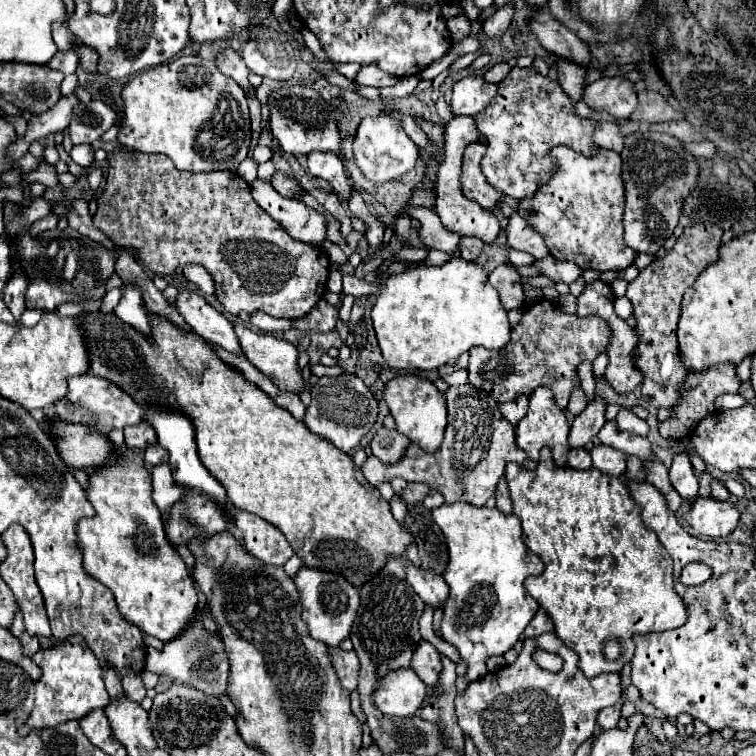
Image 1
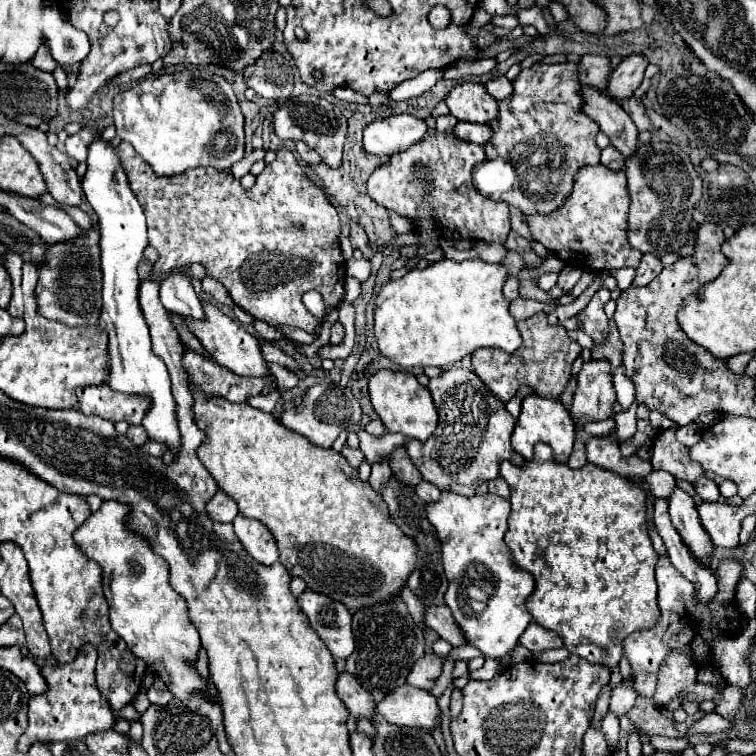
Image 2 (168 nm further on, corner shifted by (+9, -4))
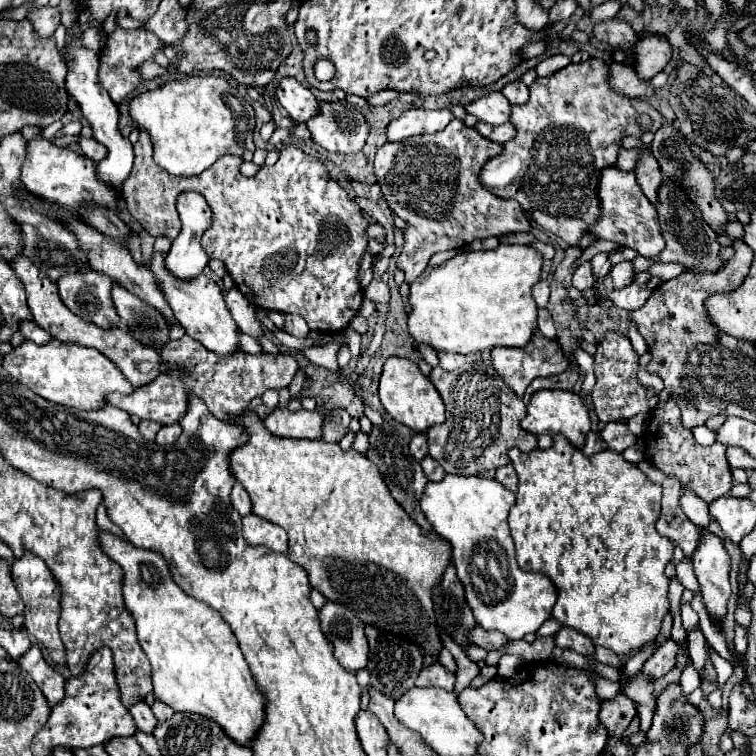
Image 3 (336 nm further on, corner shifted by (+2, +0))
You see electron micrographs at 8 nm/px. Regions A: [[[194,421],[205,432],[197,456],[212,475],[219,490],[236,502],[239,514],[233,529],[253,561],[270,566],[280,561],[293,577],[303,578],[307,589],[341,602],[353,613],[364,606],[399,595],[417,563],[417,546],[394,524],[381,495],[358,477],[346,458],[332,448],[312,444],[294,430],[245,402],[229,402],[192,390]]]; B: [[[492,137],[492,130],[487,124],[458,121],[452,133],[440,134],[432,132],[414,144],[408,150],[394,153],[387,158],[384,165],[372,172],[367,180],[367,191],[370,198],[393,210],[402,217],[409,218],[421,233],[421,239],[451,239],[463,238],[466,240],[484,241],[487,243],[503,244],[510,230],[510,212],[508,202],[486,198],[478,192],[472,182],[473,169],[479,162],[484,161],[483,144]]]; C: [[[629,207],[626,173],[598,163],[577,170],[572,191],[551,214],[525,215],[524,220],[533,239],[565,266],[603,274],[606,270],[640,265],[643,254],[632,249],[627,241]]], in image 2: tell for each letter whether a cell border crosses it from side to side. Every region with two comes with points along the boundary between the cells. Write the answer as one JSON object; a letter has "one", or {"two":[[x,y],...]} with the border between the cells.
{"A":{"two":[[239,514],[257,519],[267,529],[275,542],[279,560]]},"B":{"two":[[451,133],[461,140],[482,145]]},"C":"one"}

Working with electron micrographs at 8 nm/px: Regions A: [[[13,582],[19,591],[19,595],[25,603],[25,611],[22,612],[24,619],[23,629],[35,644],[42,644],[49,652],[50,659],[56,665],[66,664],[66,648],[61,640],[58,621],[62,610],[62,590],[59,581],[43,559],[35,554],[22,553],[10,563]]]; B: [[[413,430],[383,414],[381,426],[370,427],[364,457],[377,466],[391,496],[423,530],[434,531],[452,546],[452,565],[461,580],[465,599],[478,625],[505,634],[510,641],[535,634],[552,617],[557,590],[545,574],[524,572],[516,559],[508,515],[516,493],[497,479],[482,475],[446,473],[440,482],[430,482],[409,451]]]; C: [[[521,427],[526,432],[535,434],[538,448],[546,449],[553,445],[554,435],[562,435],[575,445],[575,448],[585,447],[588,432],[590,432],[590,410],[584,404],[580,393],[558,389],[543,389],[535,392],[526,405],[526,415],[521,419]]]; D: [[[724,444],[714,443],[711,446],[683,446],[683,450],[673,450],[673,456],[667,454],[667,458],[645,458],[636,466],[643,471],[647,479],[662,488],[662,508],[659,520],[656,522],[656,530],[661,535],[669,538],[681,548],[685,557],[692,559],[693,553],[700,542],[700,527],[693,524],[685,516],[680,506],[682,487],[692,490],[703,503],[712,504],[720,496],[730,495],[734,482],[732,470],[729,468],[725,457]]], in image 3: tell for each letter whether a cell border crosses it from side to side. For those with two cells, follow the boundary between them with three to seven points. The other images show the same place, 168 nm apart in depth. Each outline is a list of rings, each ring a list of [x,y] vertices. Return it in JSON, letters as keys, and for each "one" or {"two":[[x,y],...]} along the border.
{"A":"one","B":{"two":[[427,480],[423,486],[418,505],[432,530]]},"C":"one","D":{"two":[[645,459],[668,475],[673,475],[682,486]]}}

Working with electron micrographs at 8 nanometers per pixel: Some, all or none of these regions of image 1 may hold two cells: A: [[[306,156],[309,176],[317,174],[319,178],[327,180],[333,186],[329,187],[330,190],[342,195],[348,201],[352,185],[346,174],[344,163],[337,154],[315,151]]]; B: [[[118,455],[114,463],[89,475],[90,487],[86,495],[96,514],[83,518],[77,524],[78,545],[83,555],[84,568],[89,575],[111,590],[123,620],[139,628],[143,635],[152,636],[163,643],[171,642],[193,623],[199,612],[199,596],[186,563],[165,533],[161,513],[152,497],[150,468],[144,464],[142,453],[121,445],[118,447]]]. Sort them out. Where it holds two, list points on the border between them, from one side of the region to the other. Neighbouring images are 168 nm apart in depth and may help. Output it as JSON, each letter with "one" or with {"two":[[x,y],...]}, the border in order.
{"A":"one","B":"one"}

